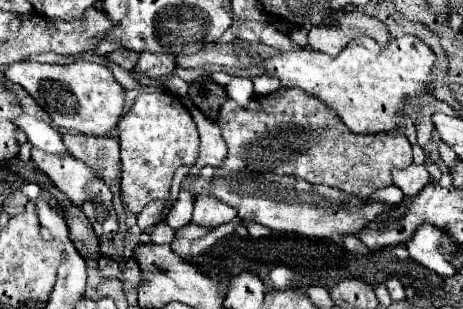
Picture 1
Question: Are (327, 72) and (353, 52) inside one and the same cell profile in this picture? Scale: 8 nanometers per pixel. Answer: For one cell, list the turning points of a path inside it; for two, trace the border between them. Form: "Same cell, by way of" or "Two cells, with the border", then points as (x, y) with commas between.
Same cell, by way of (342, 60)

